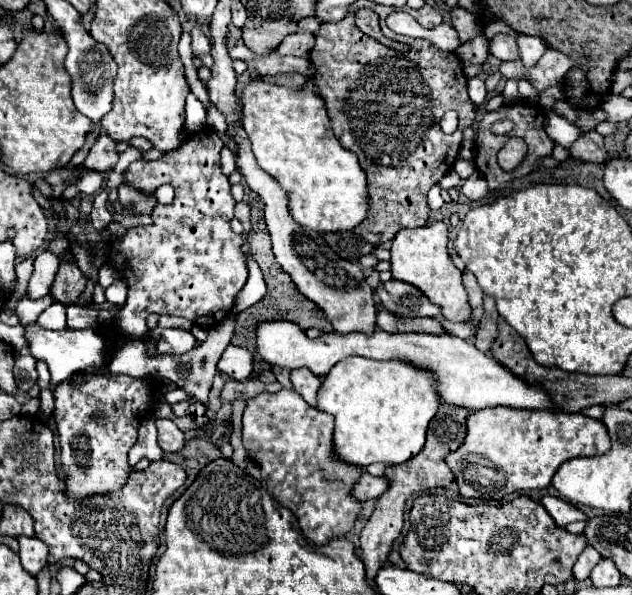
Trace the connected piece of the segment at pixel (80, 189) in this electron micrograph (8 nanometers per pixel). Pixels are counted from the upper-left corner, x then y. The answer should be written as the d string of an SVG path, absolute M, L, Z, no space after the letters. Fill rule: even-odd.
M86 171L73 187L69 185L63 193L63 201L69 201L73 199L77 194L82 193L86 195L92 195L98 193L102 189L103 184L102 174L95 171Z

